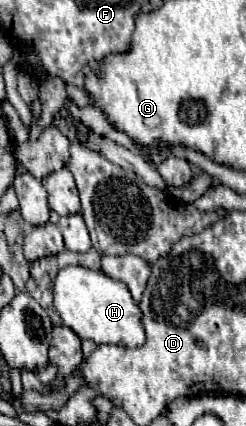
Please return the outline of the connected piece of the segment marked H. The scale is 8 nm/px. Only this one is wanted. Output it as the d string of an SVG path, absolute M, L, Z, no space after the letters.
M68 266L58 272L54 282L54 306L62 322L72 328L82 340L92 340L96 344L118 344L118 346L142 346L146 342L146 332L142 326L142 310L138 302L128 292L122 280L114 280L104 272Z

